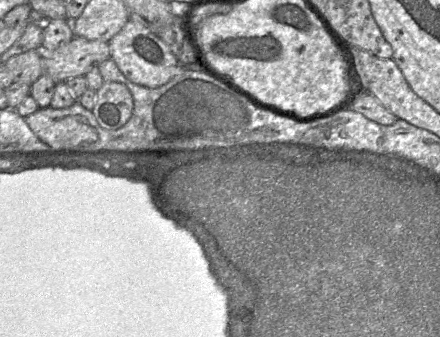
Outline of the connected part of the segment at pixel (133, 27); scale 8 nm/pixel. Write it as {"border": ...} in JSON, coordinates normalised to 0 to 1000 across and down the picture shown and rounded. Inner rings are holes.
{"border":[[[291,59],[248,122],[250,172],[298,243],[334,261],[377,249],[409,211],[409,190],[380,131],[318,65]]]}

